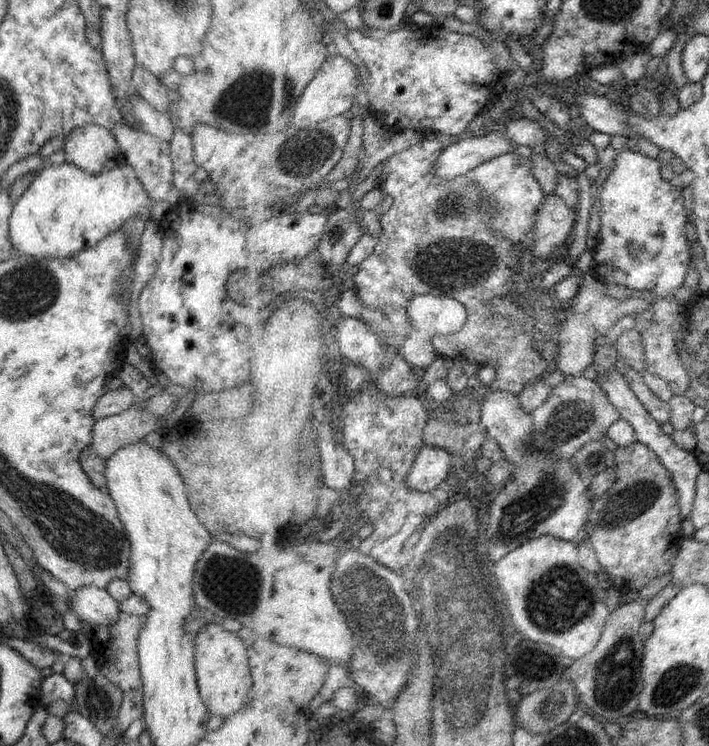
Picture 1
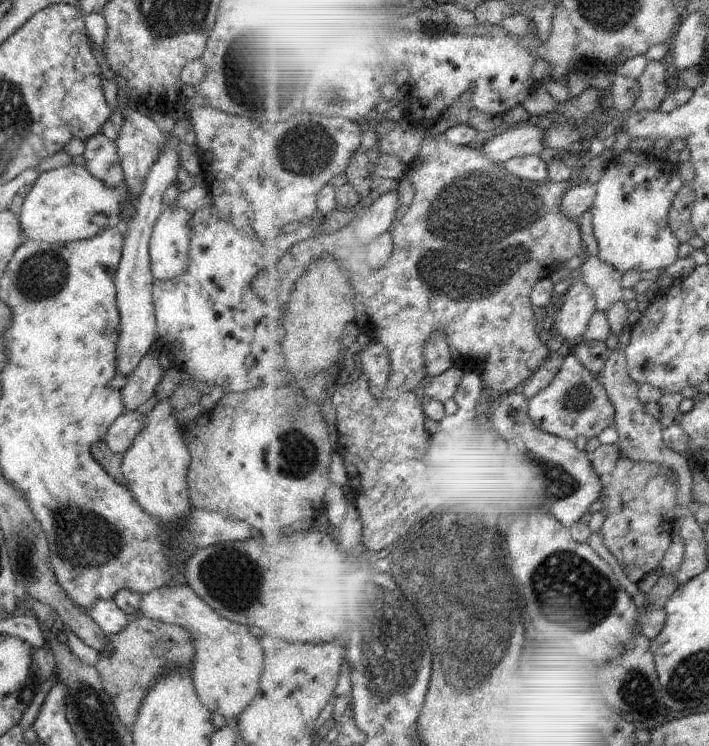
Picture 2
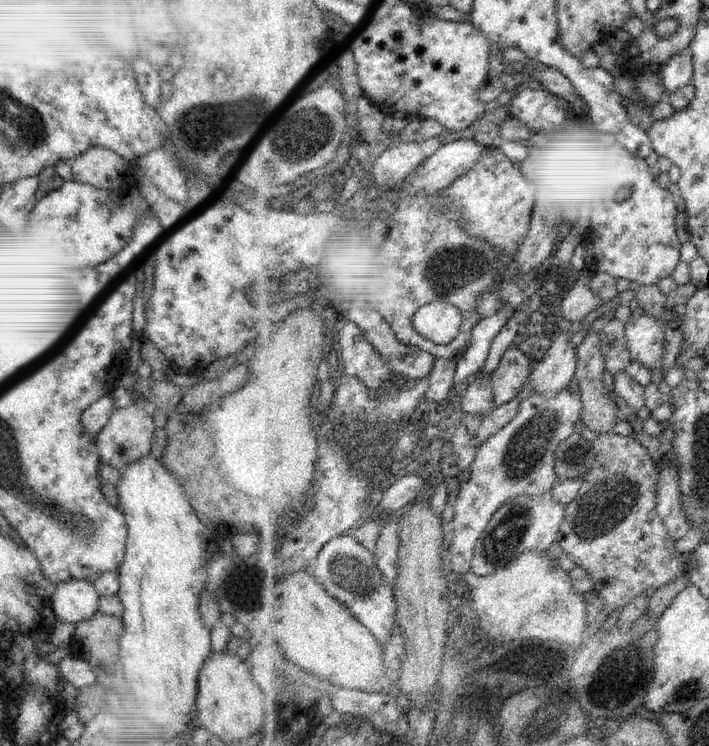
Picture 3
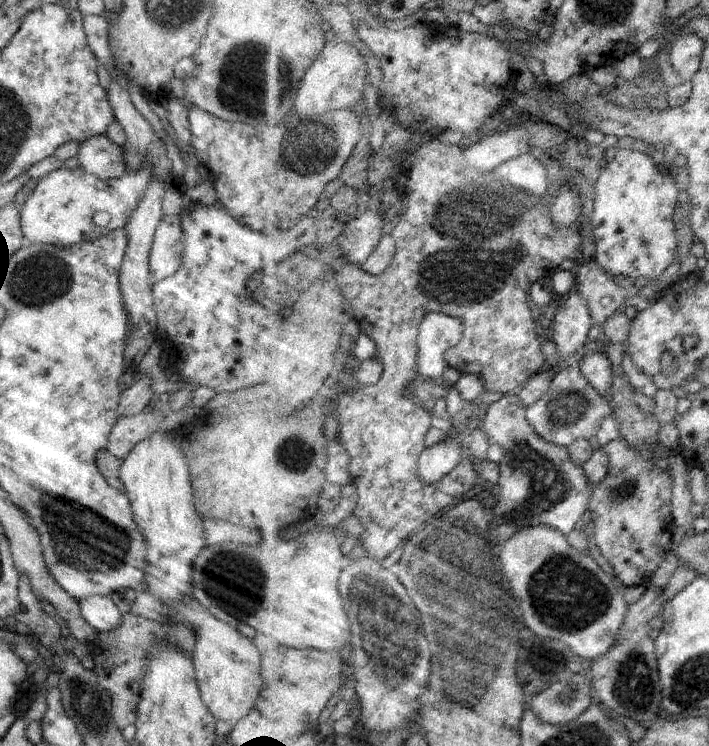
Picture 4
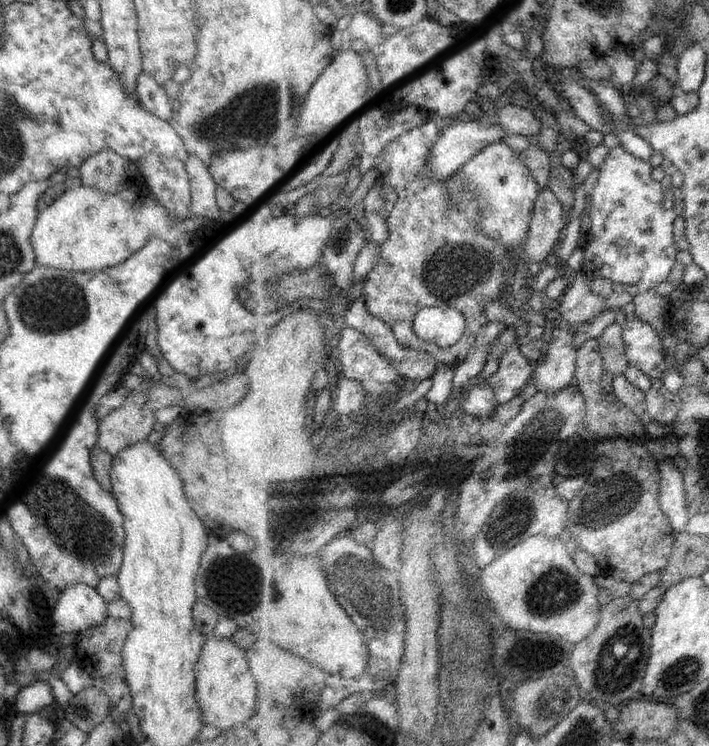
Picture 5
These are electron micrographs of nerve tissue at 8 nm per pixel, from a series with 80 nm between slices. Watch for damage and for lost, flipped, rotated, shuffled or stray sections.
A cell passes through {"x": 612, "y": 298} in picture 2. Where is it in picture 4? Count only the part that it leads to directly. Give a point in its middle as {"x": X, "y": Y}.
{"x": 596, "y": 285}

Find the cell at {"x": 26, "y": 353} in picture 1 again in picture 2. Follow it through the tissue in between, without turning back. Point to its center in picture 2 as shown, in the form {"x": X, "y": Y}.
{"x": 54, "y": 402}

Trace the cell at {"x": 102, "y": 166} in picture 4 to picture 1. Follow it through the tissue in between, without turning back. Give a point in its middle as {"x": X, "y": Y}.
{"x": 94, "y": 149}

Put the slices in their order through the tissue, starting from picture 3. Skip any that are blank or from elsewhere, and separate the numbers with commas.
3, 5, 1, 4, 2

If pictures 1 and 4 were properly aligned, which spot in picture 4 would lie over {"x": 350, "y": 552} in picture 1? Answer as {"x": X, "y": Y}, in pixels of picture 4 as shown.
{"x": 351, "y": 551}

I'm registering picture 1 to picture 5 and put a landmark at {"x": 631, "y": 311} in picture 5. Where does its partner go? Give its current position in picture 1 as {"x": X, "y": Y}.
{"x": 649, "y": 318}

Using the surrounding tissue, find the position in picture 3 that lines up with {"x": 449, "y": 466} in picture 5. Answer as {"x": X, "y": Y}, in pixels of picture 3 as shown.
{"x": 449, "y": 468}

